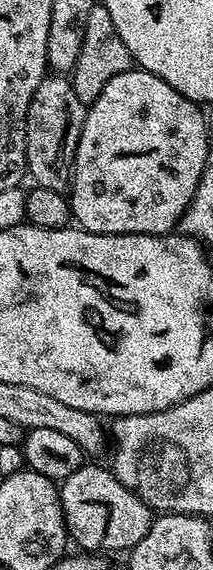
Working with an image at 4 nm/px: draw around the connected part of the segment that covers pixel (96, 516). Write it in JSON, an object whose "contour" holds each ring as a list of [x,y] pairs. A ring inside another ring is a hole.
{"contour":[[[85,464],[82,468],[78,468],[78,472],[74,472],[74,476],[70,476],[66,481],[59,483],[58,489],[60,492],[62,512],[64,513],[64,523],[68,529],[69,539],[75,545],[77,542],[80,545],[77,547],[81,551],[131,551],[132,547],[138,544],[138,540],[142,540],[142,536],[146,536],[146,532],[152,527],[152,519],[154,517],[152,509],[135,492],[130,488],[126,488],[126,484],[122,484],[122,480],[115,478],[107,465],[92,466],[92,464]]]}

